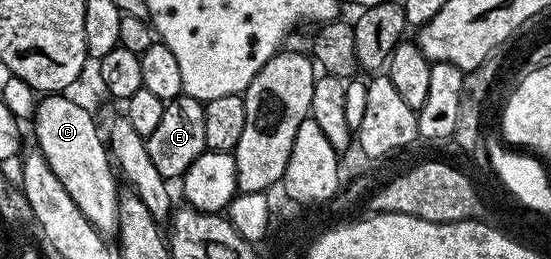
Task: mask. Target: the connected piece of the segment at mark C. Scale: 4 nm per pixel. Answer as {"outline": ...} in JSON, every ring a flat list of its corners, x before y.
{"outline":[[64,93,46,94,37,106,33,130,37,133,36,149,40,150,51,171,63,184,79,211,102,236,113,236,119,224,118,175,107,149,106,139,97,131,97,122,85,106]]}

